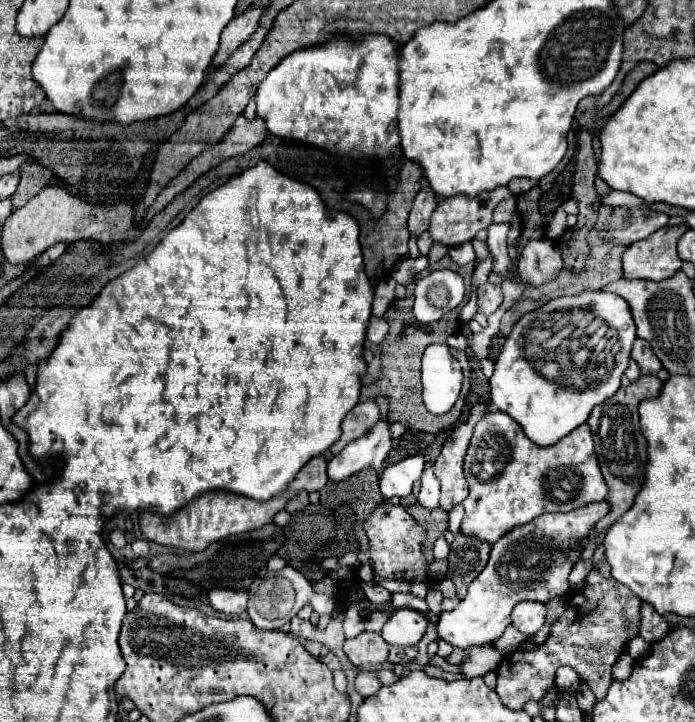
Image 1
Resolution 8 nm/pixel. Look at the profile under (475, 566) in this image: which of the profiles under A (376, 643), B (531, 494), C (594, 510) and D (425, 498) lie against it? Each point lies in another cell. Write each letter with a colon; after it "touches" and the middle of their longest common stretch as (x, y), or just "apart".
A: apart
B: touches (475, 536)
C: touches (479, 573)
D: apart

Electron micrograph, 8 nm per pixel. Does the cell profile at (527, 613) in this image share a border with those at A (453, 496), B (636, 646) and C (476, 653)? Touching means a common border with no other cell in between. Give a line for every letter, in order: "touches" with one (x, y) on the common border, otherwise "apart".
A: apart
B: apart
C: apart

